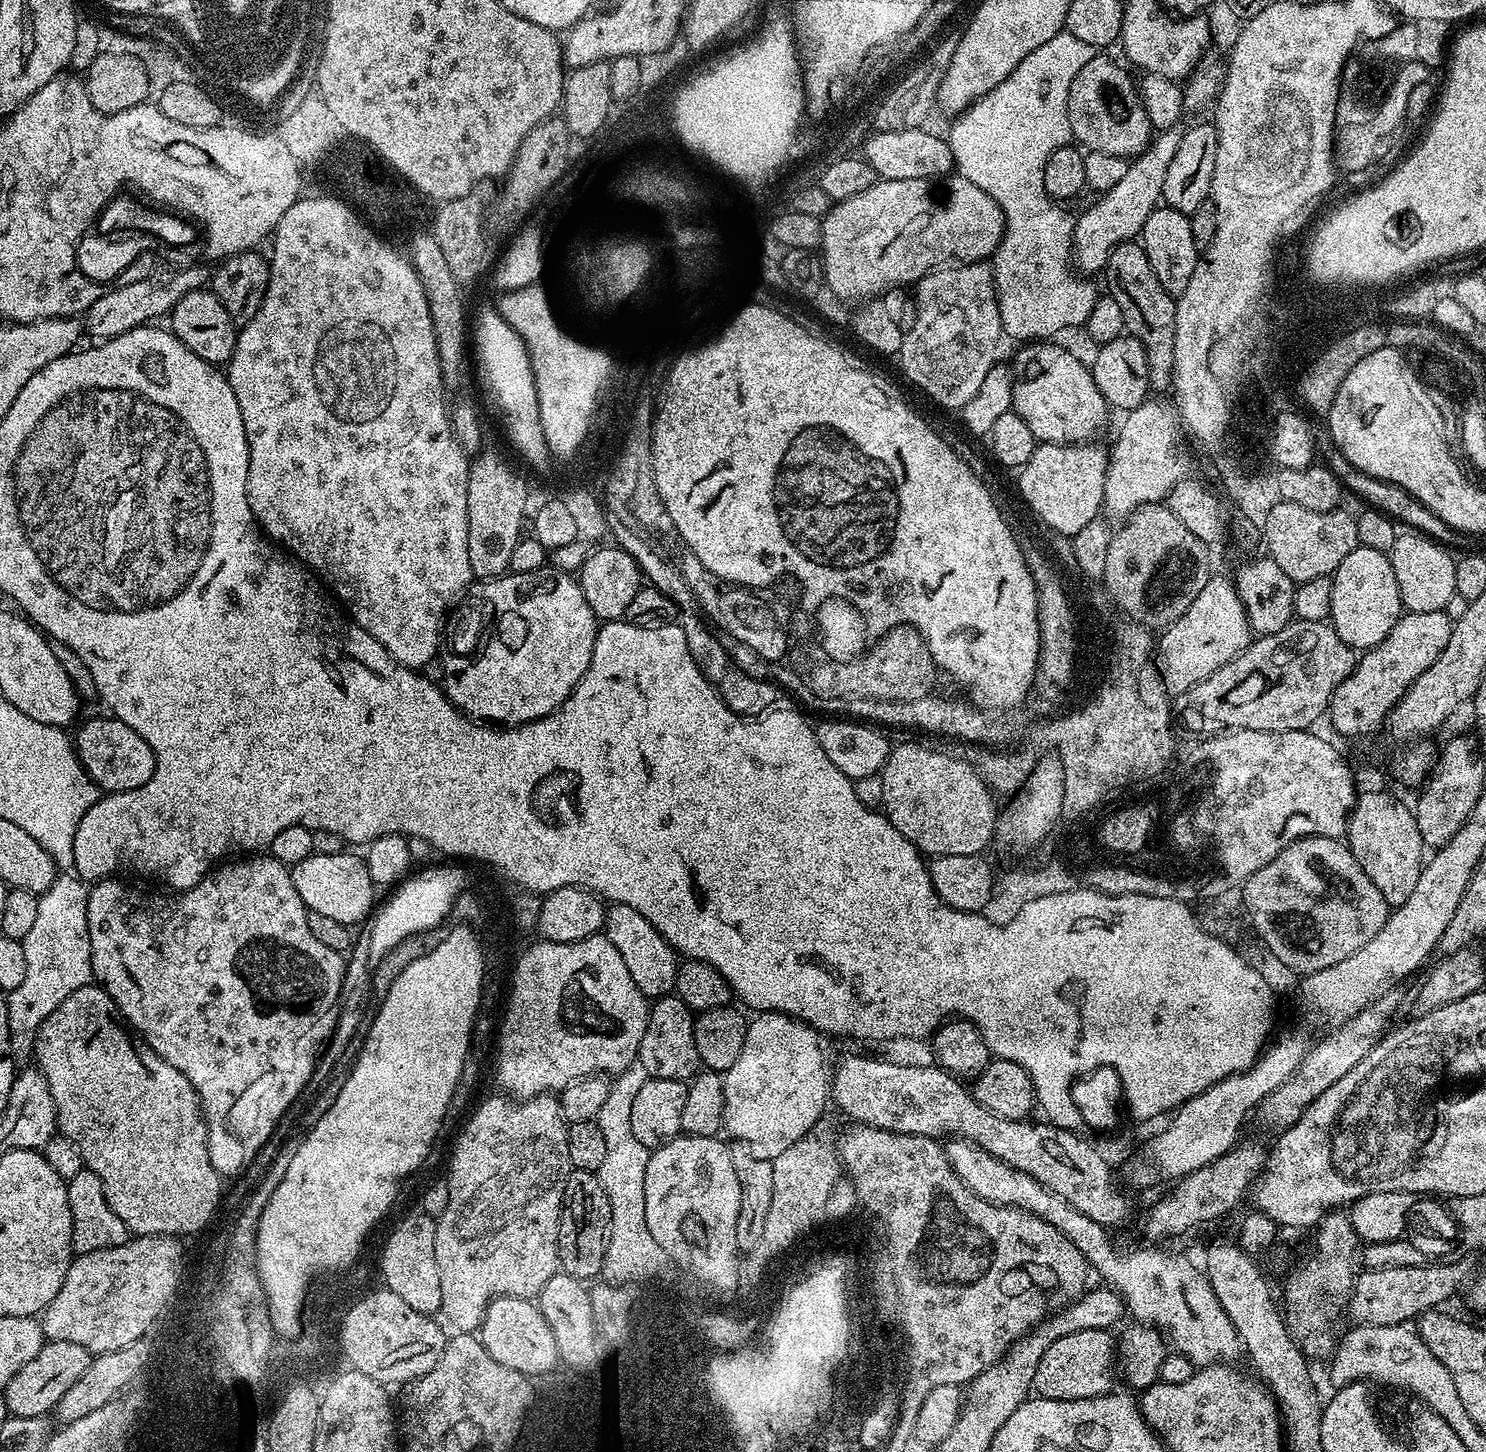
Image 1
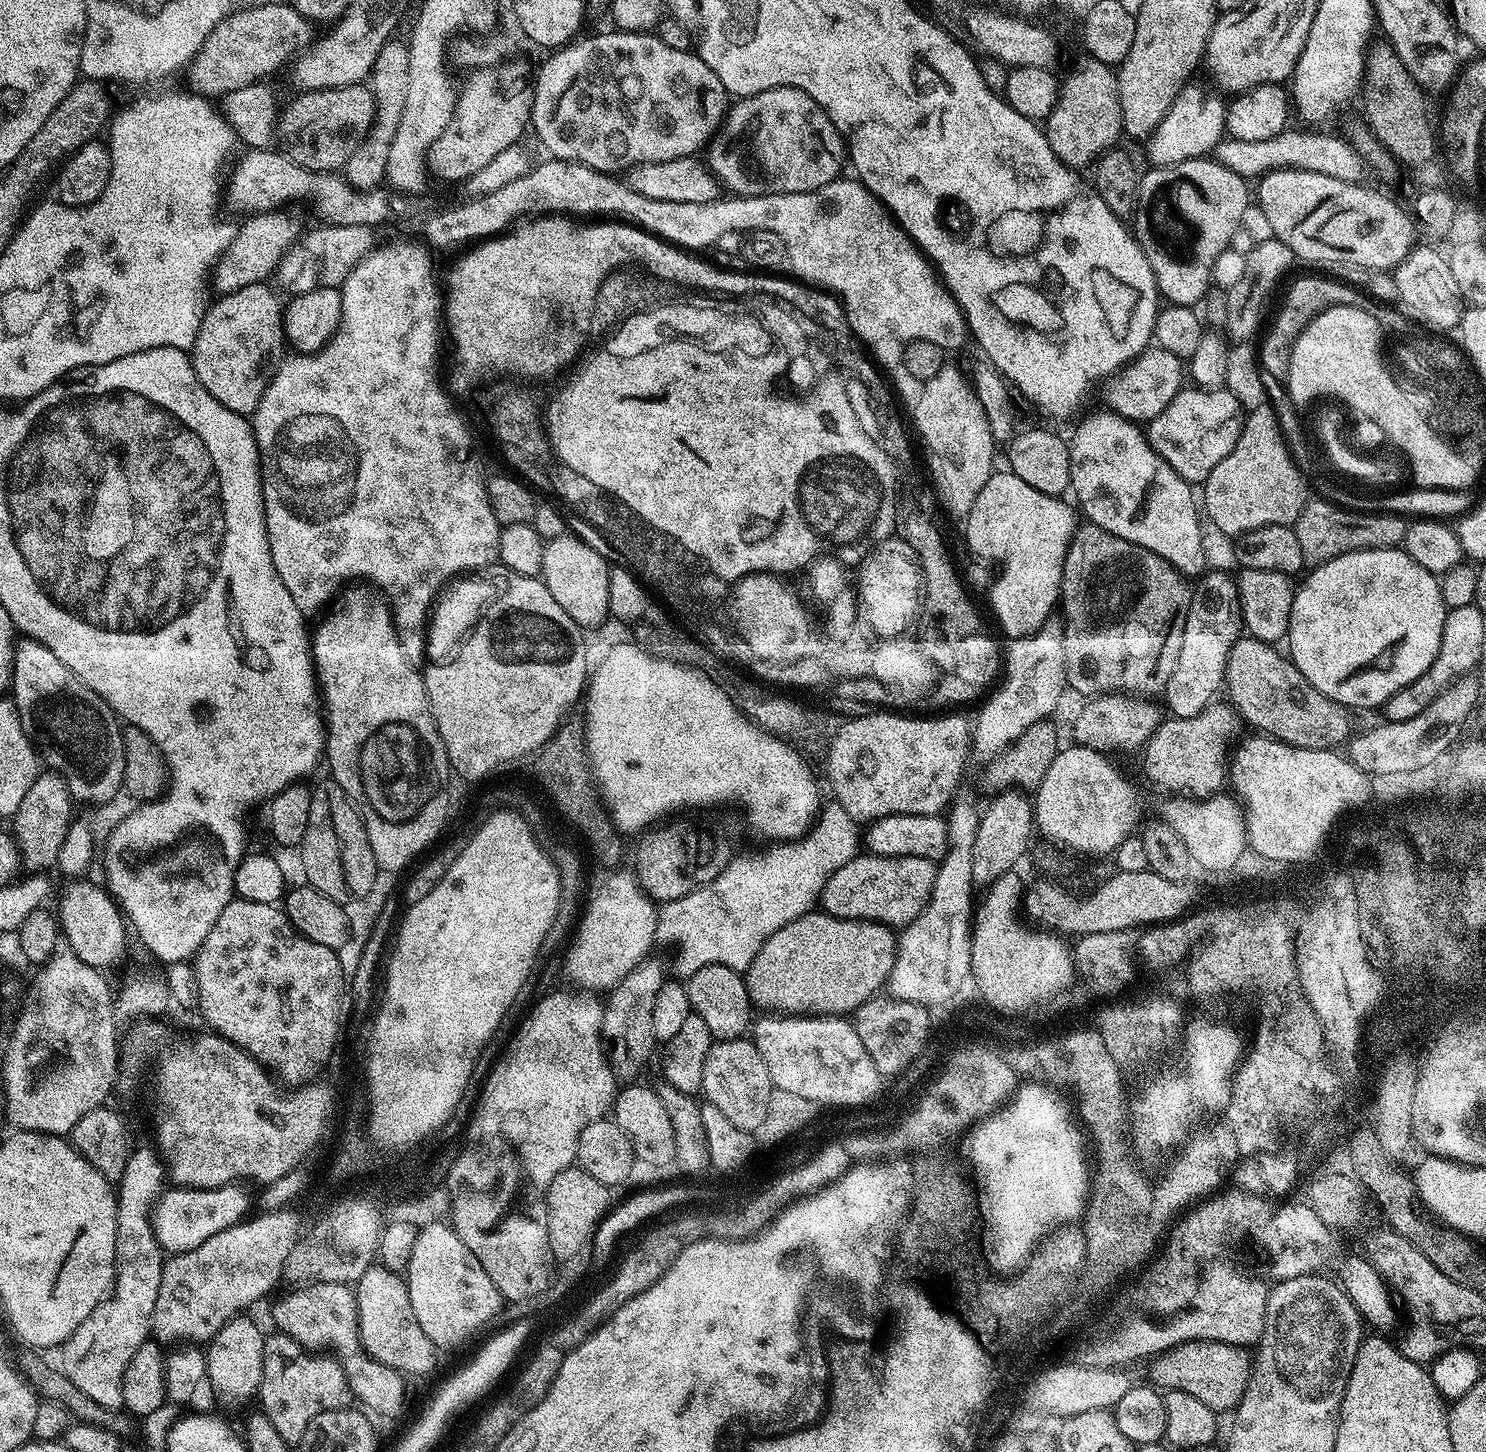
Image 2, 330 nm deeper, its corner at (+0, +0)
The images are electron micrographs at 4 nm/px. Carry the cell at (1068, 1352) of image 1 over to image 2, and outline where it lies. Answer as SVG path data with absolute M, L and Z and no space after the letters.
M1191 1340L1180 1344L1167 1352L1161 1352L1151 1361L1151 1383L1160 1390L1177 1388L1186 1394L1194 1394L1194 1398L1202 1398L1206 1406L1210 1406L1217 1414L1235 1409L1248 1385L1250 1356L1238 1344L1217 1344L1202 1340Z

